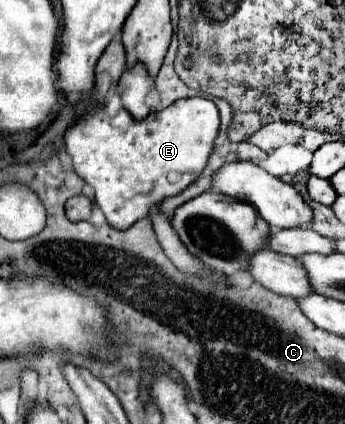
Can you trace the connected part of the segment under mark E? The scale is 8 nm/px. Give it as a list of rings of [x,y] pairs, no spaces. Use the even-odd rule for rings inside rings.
[[[181,98],[171,106],[149,114],[143,120],[133,118],[127,110],[107,118],[103,110],[85,114],[75,126],[65,132],[65,152],[73,162],[73,170],[95,190],[95,202],[103,210],[107,222],[119,230],[127,230],[137,220],[149,214],[165,198],[181,194],[205,170],[219,134],[219,110],[209,98]]]

